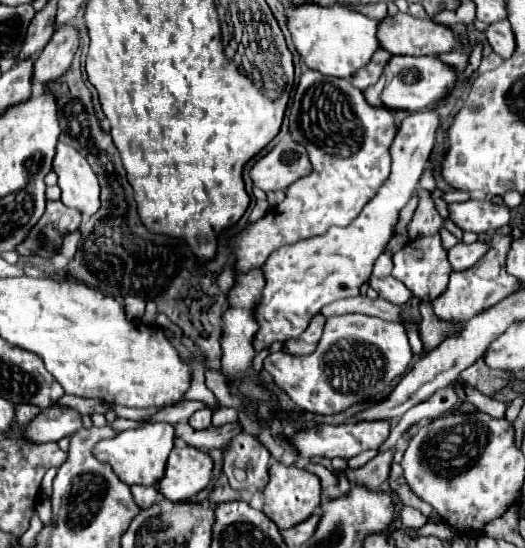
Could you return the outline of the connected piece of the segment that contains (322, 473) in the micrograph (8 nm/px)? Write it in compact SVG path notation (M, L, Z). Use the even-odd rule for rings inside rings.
M312 461L306 463L306 471L316 474L322 485L335 485L337 483L337 477L327 468L322 465L315 464Z

